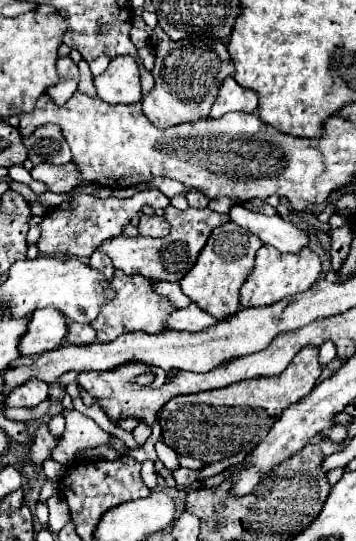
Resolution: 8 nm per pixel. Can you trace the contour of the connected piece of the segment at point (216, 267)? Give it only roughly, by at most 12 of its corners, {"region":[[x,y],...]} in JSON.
{"region":[[228,224],[212,230],[182,292],[216,318],[238,312],[262,242],[228,262]]}

